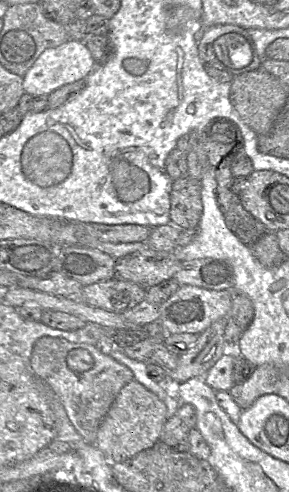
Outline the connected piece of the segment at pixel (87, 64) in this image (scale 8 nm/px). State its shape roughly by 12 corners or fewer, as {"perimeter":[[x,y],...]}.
{"perimeter":[[84,41],[46,49],[23,76],[32,96],[85,80],[96,64]]}

